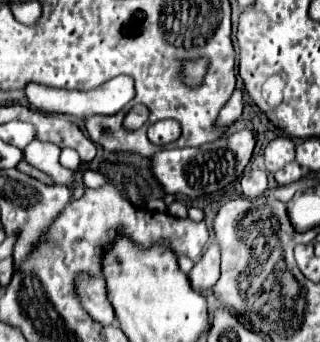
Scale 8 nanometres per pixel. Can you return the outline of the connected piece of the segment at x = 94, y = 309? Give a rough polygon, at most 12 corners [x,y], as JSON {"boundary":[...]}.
{"boundary":[[77,276],[81,306],[99,324],[115,322],[101,276]]}

